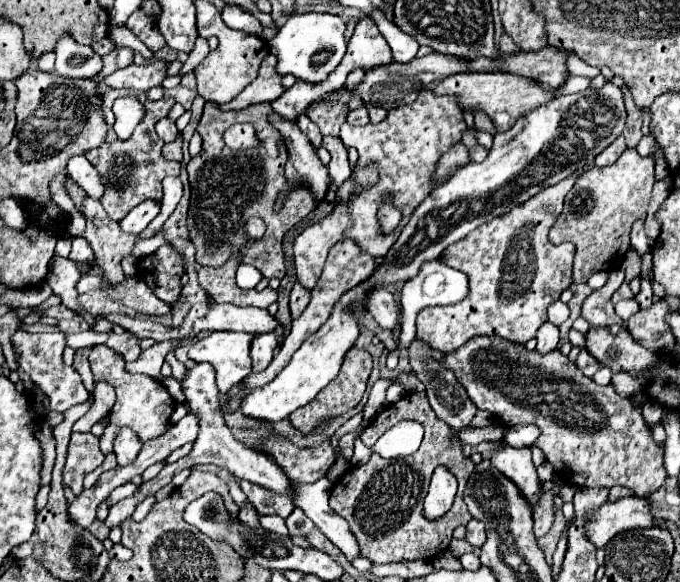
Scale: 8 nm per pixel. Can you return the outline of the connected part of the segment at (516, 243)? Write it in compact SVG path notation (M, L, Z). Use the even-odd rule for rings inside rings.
M570 176L556 186L546 188L544 192L536 194L528 202L512 208L508 214L494 218L492 222L486 222L484 226L476 228L468 238L462 238L460 242L448 246L442 254L442 262L448 266L464 272L468 276L468 296L458 302L458 308L424 308L418 314L418 336L426 340L432 348L450 354L458 350L464 342L476 338L476 336L500 336L516 344L526 344L532 340L538 332L538 328L548 320L546 310L552 302L560 298L560 294L572 284L572 260L574 260L574 244L564 242L564 244L550 244L548 240L548 230L556 222L556 218L562 212L562 202L564 196L570 192L574 186L576 176Z

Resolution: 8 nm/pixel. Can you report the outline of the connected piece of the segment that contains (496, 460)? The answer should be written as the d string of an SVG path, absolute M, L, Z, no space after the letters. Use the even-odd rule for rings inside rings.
M506 446L502 450L492 452L490 460L502 474L506 474L506 478L514 482L514 486L520 490L520 496L530 506L536 506L542 494L542 482L536 474L536 466L532 464L530 448L516 450L512 446Z

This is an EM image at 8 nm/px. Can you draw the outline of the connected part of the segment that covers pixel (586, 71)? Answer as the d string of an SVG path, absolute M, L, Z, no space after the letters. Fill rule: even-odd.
M574 52L568 53L566 64L570 75L573 76L585 76L589 78L594 78L601 73L599 68L592 67L586 64Z

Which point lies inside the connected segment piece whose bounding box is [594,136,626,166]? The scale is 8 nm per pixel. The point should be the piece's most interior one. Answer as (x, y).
(612, 153)

